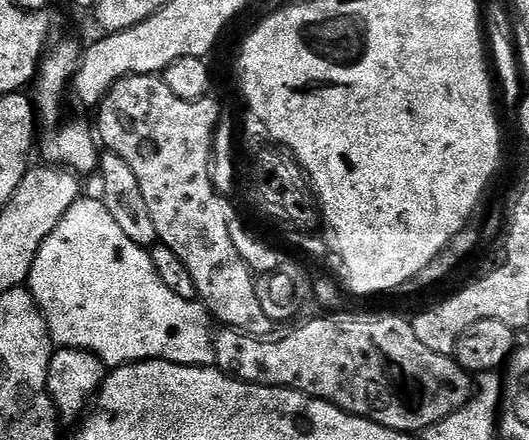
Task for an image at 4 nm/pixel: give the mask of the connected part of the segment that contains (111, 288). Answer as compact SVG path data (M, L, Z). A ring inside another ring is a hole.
M79 197L69 208L69 212L65 212L65 216L61 216L57 228L53 228L53 232L49 232L49 236L37 252L33 271L34 282L33 293L47 318L47 326L51 330L51 341L56 347L68 346L69 348L81 348L93 352L108 368L128 366L130 362L143 362L147 358L165 360L182 366L215 366L215 334L213 329L211 330L213 318L207 307L198 300L194 302L181 300L181 296L177 296L177 292L173 292L173 288L169 288L169 284L165 284L165 280L161 280L150 253L144 247L133 244L133 240L129 240L129 236L125 236L125 232L121 232L117 220L113 220L113 216L109 216L109 208L105 208L105 204L98 197Z

